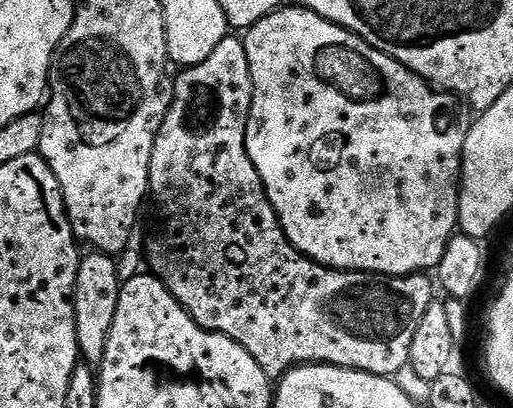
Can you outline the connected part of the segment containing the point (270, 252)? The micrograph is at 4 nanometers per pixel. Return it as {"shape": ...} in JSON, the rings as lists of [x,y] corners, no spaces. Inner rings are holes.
{"shape":[[[229,34],[222,38],[222,42],[218,42],[218,46],[214,46],[214,54],[210,54],[210,58],[206,58],[206,62],[196,64],[193,68],[184,68],[181,71],[181,76],[175,77],[172,85],[172,105],[166,114],[166,118],[162,122],[162,126],[158,130],[158,138],[154,142],[154,154],[150,154],[150,182],[148,190],[150,193],[151,203],[156,203],[160,207],[160,212],[164,216],[168,216],[168,221],[164,224],[164,233],[161,236],[156,236],[149,242],[146,247],[146,264],[150,269],[151,275],[158,277],[166,286],[166,290],[170,290],[170,294],[174,294],[174,298],[182,307],[192,315],[194,322],[198,322],[198,326],[202,326],[211,332],[221,332],[223,336],[234,338],[234,342],[238,342],[238,346],[242,346],[250,354],[250,358],[254,358],[254,362],[258,362],[258,366],[262,366],[262,370],[269,378],[279,378],[285,376],[291,368],[299,368],[302,364],[333,364],[339,368],[349,368],[350,370],[358,370],[366,374],[374,374],[375,376],[387,376],[395,378],[403,368],[409,367],[410,364],[410,346],[414,342],[414,334],[418,334],[418,322],[422,322],[422,314],[426,314],[426,310],[434,302],[432,296],[432,284],[434,288],[434,280],[428,274],[413,274],[411,276],[377,276],[374,272],[344,272],[340,268],[328,268],[325,264],[318,264],[315,260],[304,256],[295,248],[294,245],[288,242],[286,234],[280,225],[280,219],[276,216],[274,206],[270,202],[270,198],[264,189],[262,178],[258,174],[258,170],[254,170],[254,162],[250,162],[250,154],[246,150],[246,126],[248,125],[248,115],[252,109],[252,79],[250,78],[250,62],[246,58],[246,50],[244,49],[243,39],[239,35]]]}

